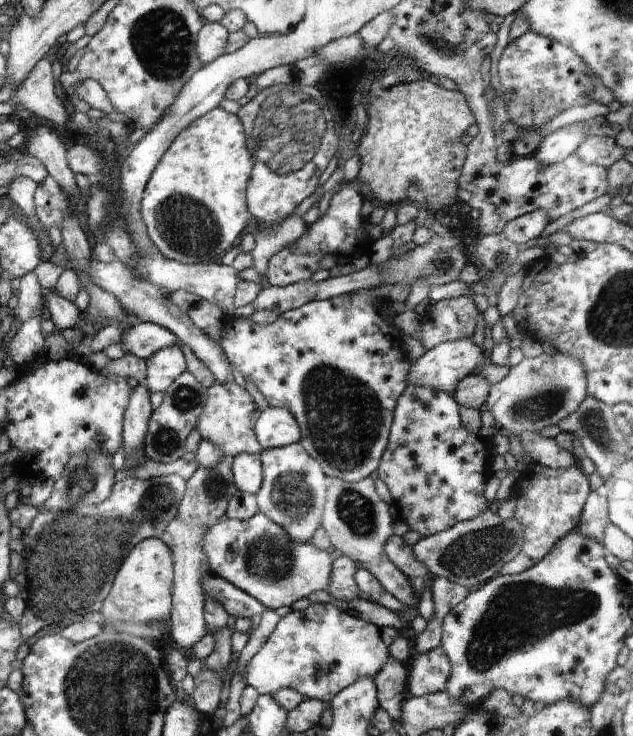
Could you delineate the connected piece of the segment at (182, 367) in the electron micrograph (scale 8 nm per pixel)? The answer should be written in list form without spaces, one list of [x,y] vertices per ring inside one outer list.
[[[171,346],[146,359],[147,375],[144,383],[149,392],[164,392],[180,374],[187,370],[187,362],[180,347]]]

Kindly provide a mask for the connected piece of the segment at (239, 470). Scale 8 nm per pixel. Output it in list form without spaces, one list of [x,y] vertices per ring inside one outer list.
[[[243,452],[233,457],[231,464],[233,481],[237,490],[256,494],[263,481],[260,455]]]

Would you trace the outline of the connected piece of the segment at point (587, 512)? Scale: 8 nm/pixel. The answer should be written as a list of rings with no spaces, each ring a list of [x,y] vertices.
[[[590,490],[575,531],[602,544],[603,534],[609,523],[606,499],[596,491]]]

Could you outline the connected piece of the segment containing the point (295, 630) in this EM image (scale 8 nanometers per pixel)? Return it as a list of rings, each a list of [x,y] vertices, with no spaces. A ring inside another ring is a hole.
[[[310,603],[303,611],[288,612],[278,621],[262,648],[248,662],[246,682],[261,695],[275,695],[280,689],[290,688],[310,699],[331,701],[338,692],[361,678],[373,680],[389,658],[389,647],[382,641],[381,629],[375,624],[330,603]]]

